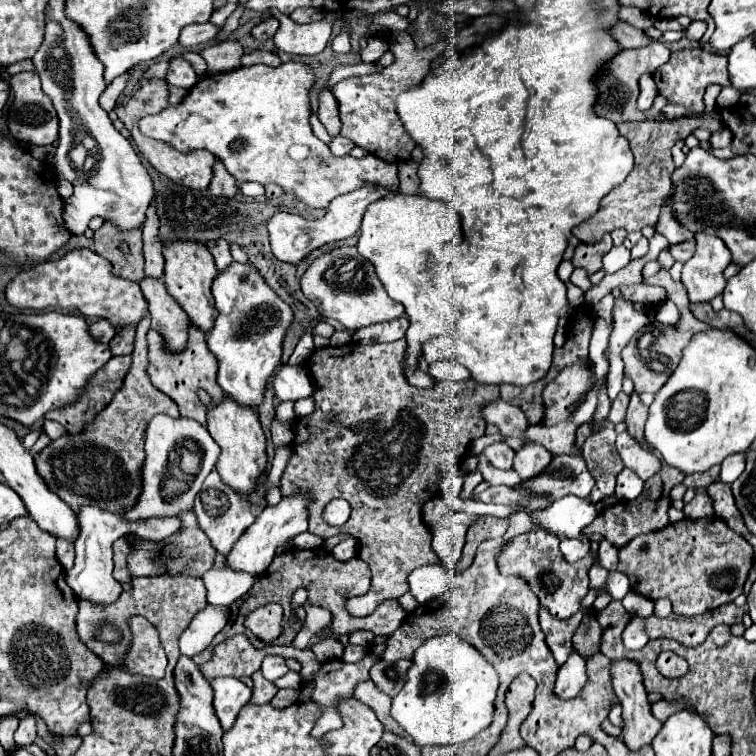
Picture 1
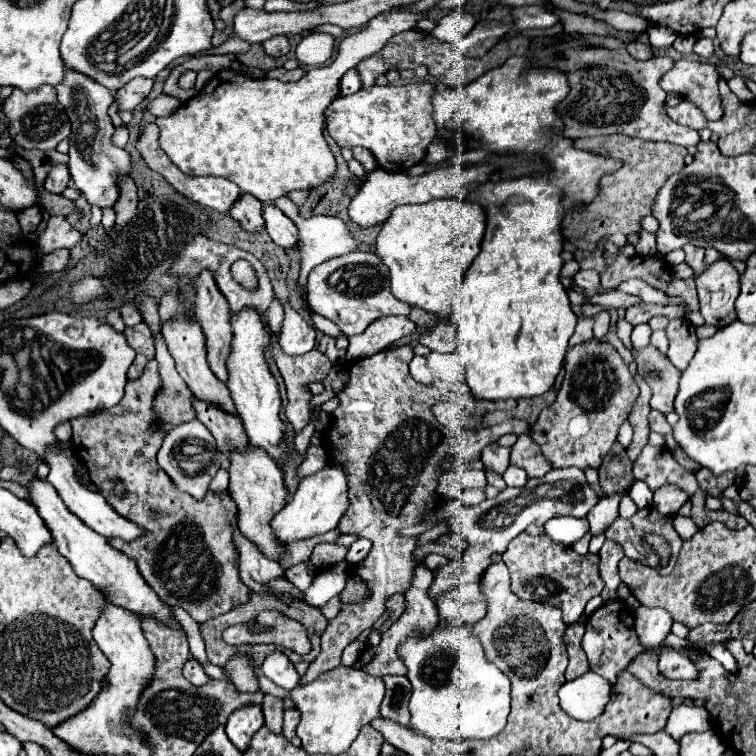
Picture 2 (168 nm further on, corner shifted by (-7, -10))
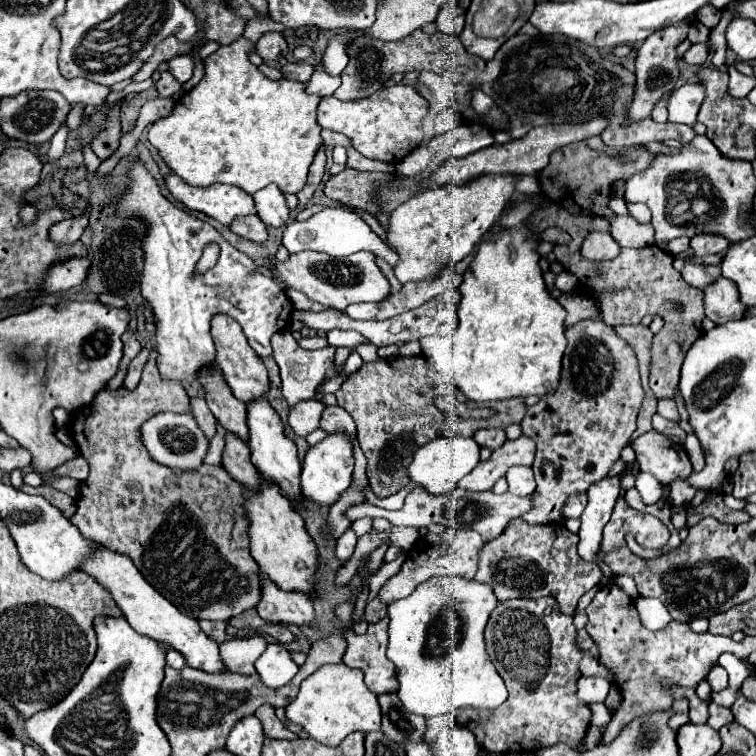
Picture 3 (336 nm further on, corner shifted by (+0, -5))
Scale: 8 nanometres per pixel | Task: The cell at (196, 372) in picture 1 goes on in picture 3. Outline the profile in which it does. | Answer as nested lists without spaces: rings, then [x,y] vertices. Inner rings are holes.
[[[226,431],[224,435],[224,451],[222,451],[222,467],[244,487],[248,489],[256,489],[258,487],[258,471],[250,461],[250,451],[248,445],[238,439],[234,433]]]

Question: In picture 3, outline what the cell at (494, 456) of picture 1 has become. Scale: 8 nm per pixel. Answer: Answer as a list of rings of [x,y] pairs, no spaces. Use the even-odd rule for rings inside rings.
[[[510,467],[508,473],[506,473],[506,481],[510,485],[510,493],[514,495],[530,495],[534,489],[536,489],[536,483],[534,483],[534,475],[532,475],[532,469],[530,467]]]

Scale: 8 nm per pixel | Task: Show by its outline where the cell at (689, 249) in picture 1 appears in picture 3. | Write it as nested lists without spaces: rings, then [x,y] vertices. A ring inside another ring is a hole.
[[[698,235],[690,239],[690,247],[698,257],[712,255],[712,253],[724,253],[728,249],[728,239],[716,237],[716,235]]]

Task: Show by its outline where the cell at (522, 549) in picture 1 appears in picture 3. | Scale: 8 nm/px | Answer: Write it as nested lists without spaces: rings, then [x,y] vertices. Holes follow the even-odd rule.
[[[514,519],[510,523],[510,527],[500,535],[500,539],[494,539],[490,543],[486,543],[480,553],[478,553],[478,573],[476,573],[476,581],[480,583],[488,583],[492,585],[498,601],[506,601],[506,599],[514,599],[514,597],[528,597],[528,599],[536,599],[536,597],[546,597],[552,595],[558,603],[560,603],[560,611],[564,615],[572,615],[576,611],[576,605],[580,601],[580,597],[590,591],[594,585],[600,583],[602,579],[602,571],[596,563],[584,561],[578,553],[576,553],[576,545],[578,545],[578,535],[570,533],[564,523],[556,523],[556,525],[528,525],[522,519]]]

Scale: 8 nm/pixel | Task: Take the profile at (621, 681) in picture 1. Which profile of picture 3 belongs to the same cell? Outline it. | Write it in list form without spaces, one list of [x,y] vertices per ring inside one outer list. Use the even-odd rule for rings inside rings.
[[[594,703],[589,708],[592,711],[591,725],[601,727],[610,722],[611,716],[604,703]]]

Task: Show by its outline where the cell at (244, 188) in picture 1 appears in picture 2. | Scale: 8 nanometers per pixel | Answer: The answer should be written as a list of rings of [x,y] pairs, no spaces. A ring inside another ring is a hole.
[[[287,196],[277,198],[273,204],[275,204],[277,208],[281,208],[283,214],[289,216],[289,218],[297,224],[297,228],[299,228],[299,244],[297,244],[297,250],[299,250],[299,254],[301,254],[301,270],[299,270],[298,281],[305,292],[306,304],[309,305],[307,301],[306,283],[311,268],[317,266],[317,264],[321,264],[321,262],[325,262],[325,260],[329,260],[329,258],[343,256],[343,254],[347,254],[347,252],[363,250],[363,244],[361,244],[357,238],[353,238],[353,234],[349,232],[347,224],[345,224],[341,218],[337,218],[337,216],[311,216],[311,218],[303,218],[303,216],[299,216],[297,206],[295,206]]]

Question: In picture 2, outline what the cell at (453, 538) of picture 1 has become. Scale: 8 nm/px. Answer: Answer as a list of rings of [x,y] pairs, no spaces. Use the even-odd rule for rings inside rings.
[[[457,584],[453,590],[443,592],[437,600],[437,628],[425,638],[409,636],[401,642],[397,648],[401,660],[407,668],[407,678],[413,684],[413,696],[409,702],[411,712],[411,728],[417,734],[429,736],[429,738],[445,738],[445,740],[459,740],[459,738],[471,738],[471,740],[483,740],[499,734],[507,724],[509,714],[509,678],[485,658],[483,646],[479,638],[473,634],[471,626],[477,624],[485,616],[487,598],[479,590],[479,584]]]

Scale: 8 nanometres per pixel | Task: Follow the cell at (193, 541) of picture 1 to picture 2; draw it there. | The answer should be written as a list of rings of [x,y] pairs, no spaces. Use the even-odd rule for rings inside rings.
[[[151,360],[141,378],[127,382],[125,396],[115,408],[71,420],[71,440],[75,452],[91,470],[91,482],[97,484],[115,512],[147,530],[147,536],[133,542],[111,538],[111,546],[137,562],[141,576],[165,604],[185,608],[201,624],[245,604],[251,594],[239,580],[239,568],[235,568],[231,532],[237,528],[237,504],[229,494],[219,496],[211,490],[203,500],[195,500],[187,492],[179,492],[171,484],[171,478],[157,466],[155,456],[165,430],[153,402],[161,390],[159,364]],[[115,482],[125,486],[123,496],[113,492]]]

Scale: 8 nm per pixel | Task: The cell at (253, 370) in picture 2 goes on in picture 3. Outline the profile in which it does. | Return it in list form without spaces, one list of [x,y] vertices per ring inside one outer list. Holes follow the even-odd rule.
[[[252,399],[246,403],[248,411],[248,447],[252,453],[252,463],[256,465],[258,473],[262,477],[274,481],[278,487],[282,487],[282,493],[288,499],[294,499],[300,495],[300,461],[296,455],[296,445],[284,435],[284,425],[278,417],[278,413],[272,409],[268,399]]]

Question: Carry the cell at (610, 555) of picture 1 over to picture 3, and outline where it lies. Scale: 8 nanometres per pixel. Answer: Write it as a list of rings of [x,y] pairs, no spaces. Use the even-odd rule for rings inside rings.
[[[620,497],[610,521],[604,527],[600,551],[596,553],[598,565],[604,563],[604,557],[608,553],[624,547],[626,533],[633,533],[636,541],[647,549],[662,549],[664,543],[670,539],[670,531],[664,527],[664,523],[660,523],[660,519],[640,511],[632,511]]]

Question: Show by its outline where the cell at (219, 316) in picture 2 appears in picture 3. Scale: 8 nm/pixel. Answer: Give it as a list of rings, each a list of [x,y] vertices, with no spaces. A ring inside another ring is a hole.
[[[218,313],[212,317],[212,339],[216,345],[214,365],[222,371],[226,383],[230,385],[230,389],[234,393],[234,397],[244,401],[244,403],[248,403],[248,399],[264,397],[264,393],[268,391],[268,373],[266,373],[266,367],[262,365],[260,357],[248,345],[246,337],[242,333],[242,327],[236,321],[232,321],[228,315]]]

